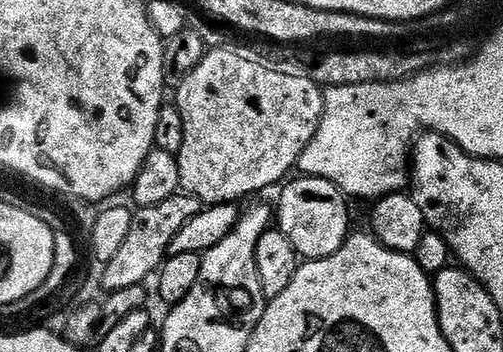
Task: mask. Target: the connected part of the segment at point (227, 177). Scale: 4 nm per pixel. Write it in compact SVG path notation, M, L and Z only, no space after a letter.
M230 47L210 49L202 62L176 88L176 94L178 94L176 104L180 111L180 119L184 119L184 147L180 147L180 151L176 155L180 171L180 189L183 194L194 196L206 207L242 203L245 197L250 197L253 193L260 192L261 189L270 189L274 184L277 186L279 183L285 182L291 176L290 168L293 170L297 166L300 155L306 150L308 143L312 143L322 118L323 90L317 82L309 76L297 77L294 73L281 73L278 69L269 69L268 66L261 65L260 62L253 61L252 58L245 57L242 53L233 53L231 49Z

